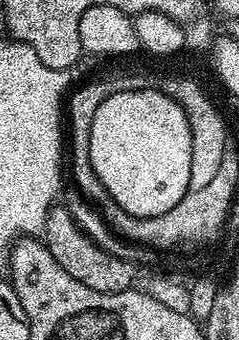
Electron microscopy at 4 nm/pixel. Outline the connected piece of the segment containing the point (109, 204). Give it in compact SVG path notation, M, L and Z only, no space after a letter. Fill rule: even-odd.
M119 78L95 80L92 84L83 84L79 89L77 88L70 93L65 104L65 116L69 121L69 164L71 160L72 166L75 167L70 179L82 187L82 192L86 197L95 200L97 210L101 210L101 218L116 235L133 244L159 250L159 228L155 228L155 224L146 224L140 217L130 216L125 209L118 207L111 195L105 189L99 188L99 184L95 184L95 176L91 176L91 172L87 170L87 123L91 121L91 112L95 112L95 104L99 104L99 100L103 100L103 96L111 92L111 88L119 88Z

